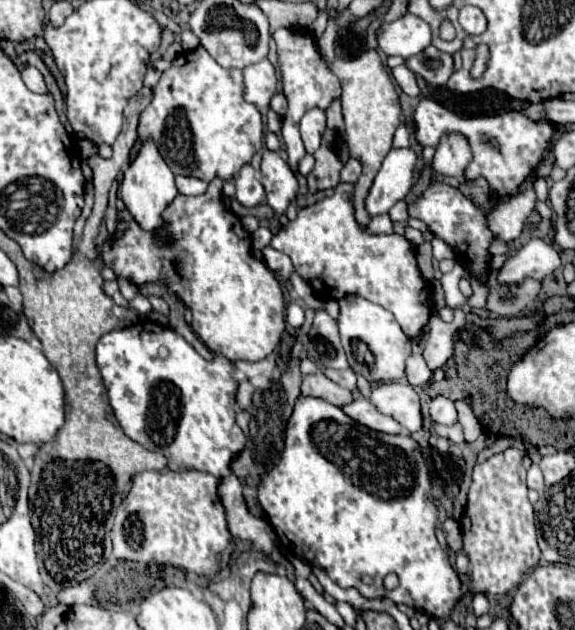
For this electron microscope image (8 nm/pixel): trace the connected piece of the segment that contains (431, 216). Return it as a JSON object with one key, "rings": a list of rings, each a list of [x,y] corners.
{"rings":[[[432,183],[424,191],[424,195],[418,197],[418,201],[408,207],[408,211],[410,211],[410,217],[422,219],[436,237],[456,247],[456,253],[460,255],[460,259],[464,259],[466,265],[472,271],[476,271],[478,277],[488,273],[488,261],[490,261],[488,245],[492,243],[494,235],[486,227],[486,215],[470,199],[466,199],[458,189],[444,183]]]}

